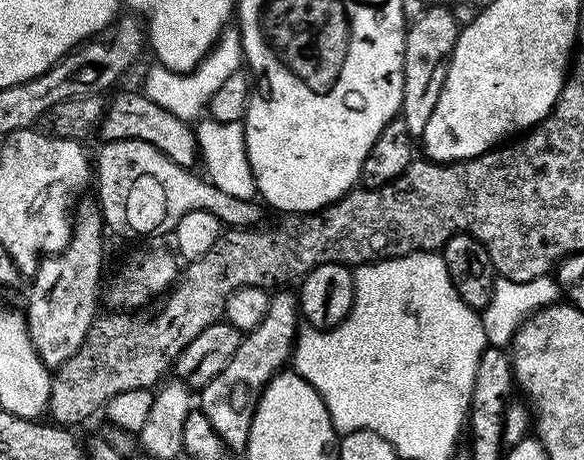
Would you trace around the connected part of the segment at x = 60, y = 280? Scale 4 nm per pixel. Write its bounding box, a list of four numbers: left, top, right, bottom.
[24,202,104,369]

